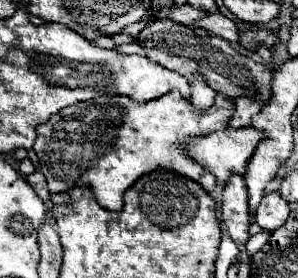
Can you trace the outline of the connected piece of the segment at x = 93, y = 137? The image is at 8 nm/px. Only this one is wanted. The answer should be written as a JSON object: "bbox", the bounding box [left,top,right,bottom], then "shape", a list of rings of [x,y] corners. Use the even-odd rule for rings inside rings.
{"bbox":[33,89,235,211],"shape":[[[177,89],[165,93],[159,99],[147,101],[147,103],[135,103],[129,97],[121,95],[101,95],[85,103],[77,103],[71,107],[65,107],[61,113],[53,115],[47,123],[39,125],[37,129],[37,141],[33,145],[37,157],[39,157],[39,171],[45,175],[49,191],[51,193],[65,193],[73,189],[75,185],[85,185],[93,191],[97,203],[103,209],[109,211],[121,211],[123,209],[123,193],[137,181],[141,175],[161,171],[173,171],[177,175],[187,175],[187,179],[199,183],[207,193],[211,193],[217,185],[217,179],[205,171],[197,161],[185,155],[185,143],[191,137],[209,135],[213,131],[223,131],[233,115],[235,103],[227,99],[223,93],[217,93],[215,105],[203,113],[197,113],[195,107],[181,97]]]}

